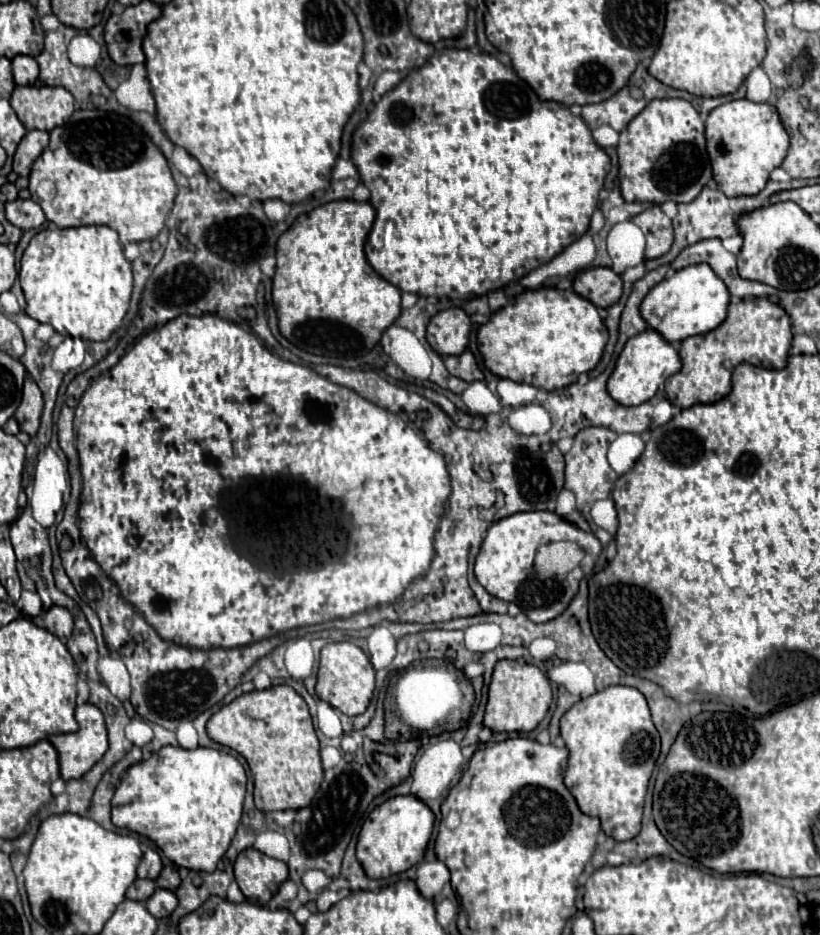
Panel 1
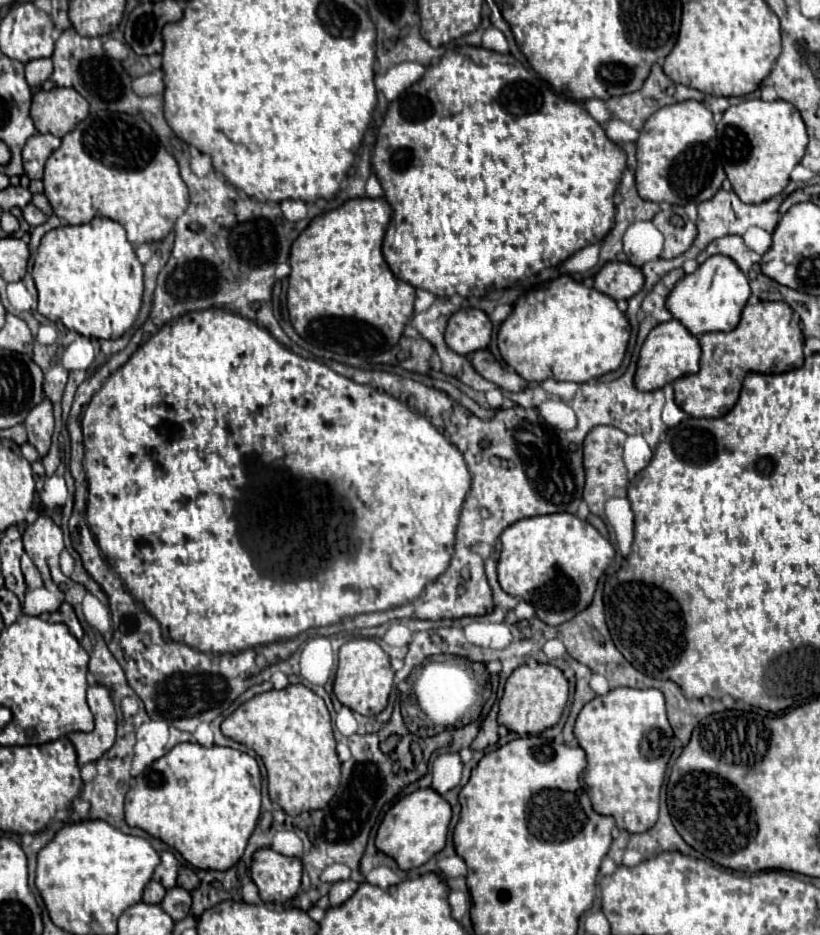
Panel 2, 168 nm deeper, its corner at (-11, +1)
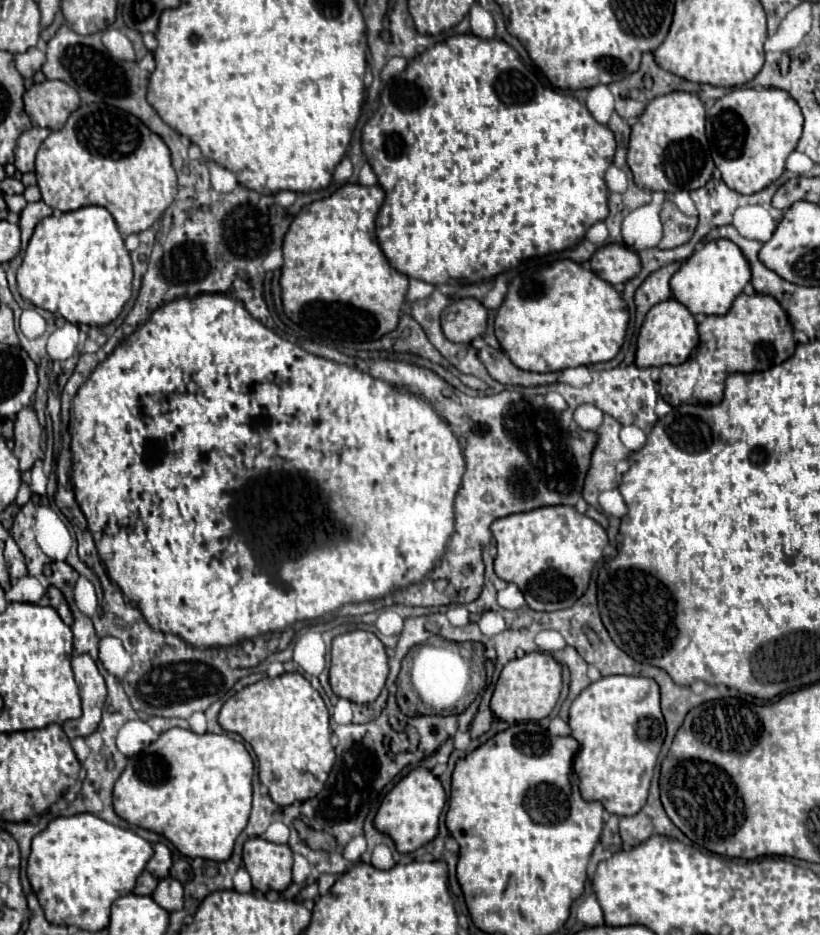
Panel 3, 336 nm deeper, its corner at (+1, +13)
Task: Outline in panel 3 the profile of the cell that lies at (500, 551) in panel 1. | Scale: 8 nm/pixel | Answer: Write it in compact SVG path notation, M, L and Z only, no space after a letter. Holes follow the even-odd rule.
M542 506L530 512L510 514L494 520L490 528L498 550L494 572L502 580L516 584L526 604L536 612L570 608L586 592L592 568L608 544L606 530L572 506Z

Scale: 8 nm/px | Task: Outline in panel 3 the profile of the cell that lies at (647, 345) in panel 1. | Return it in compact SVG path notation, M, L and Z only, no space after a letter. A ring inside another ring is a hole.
M670 298L662 304L656 304L646 314L646 320L640 328L638 342L636 342L636 366L638 368L652 368L652 366L666 366L666 364L682 364L688 360L690 352L698 344L698 330L696 320L688 312L686 306L682 306L678 300Z

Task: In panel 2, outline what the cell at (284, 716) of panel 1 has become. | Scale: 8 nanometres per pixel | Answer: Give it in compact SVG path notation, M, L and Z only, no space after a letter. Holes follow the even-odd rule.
M304 684L268 690L244 702L222 722L222 734L254 750L268 770L268 794L286 814L326 808L340 782L340 760L324 700Z

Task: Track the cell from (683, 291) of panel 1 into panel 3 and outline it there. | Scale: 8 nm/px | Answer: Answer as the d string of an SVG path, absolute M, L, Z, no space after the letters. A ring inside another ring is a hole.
M714 240L700 246L670 278L672 296L686 304L690 314L726 314L734 302L734 298L744 290L750 280L750 266L740 252L740 248L730 240Z

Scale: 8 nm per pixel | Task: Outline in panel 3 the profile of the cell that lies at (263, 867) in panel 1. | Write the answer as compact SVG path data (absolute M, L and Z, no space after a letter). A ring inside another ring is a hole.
M248 838L242 854L252 886L260 892L282 892L292 882L292 850L264 838Z

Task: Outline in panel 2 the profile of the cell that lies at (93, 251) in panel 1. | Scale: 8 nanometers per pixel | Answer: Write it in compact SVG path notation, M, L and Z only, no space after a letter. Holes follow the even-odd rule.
M94 218L88 224L60 226L50 230L40 242L32 278L38 290L38 312L52 322L62 322L68 330L74 330L86 338L120 338L134 324L142 306L142 264L136 258L134 246L126 238L126 230L110 218Z

